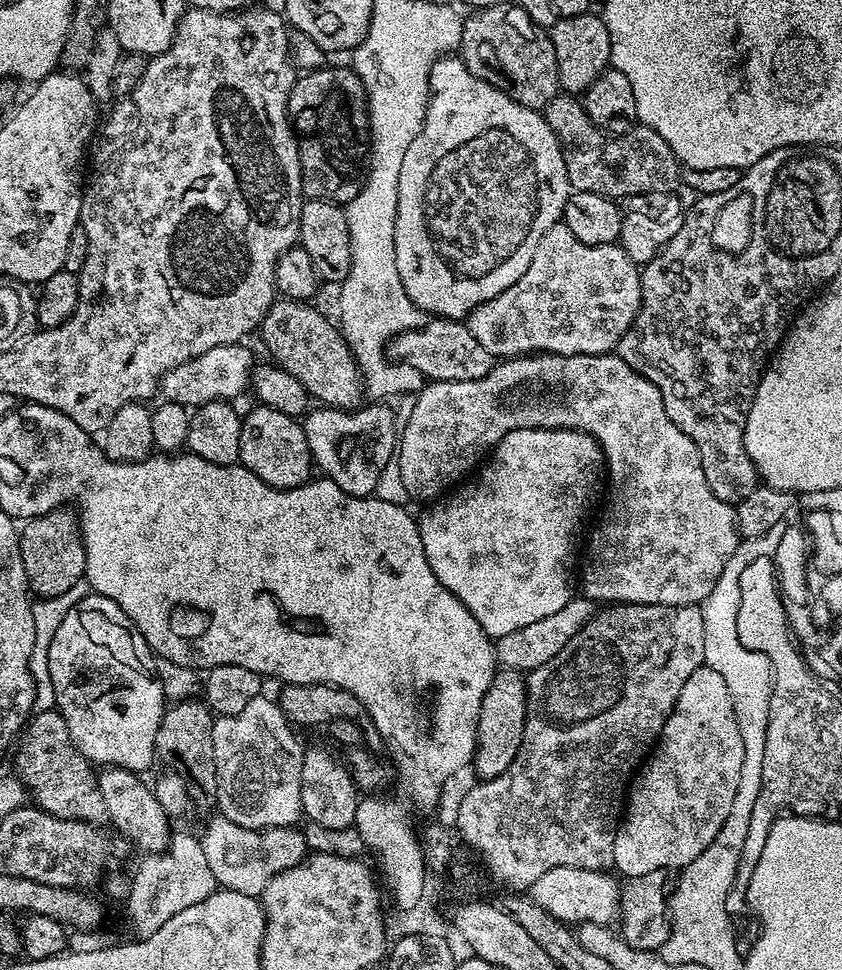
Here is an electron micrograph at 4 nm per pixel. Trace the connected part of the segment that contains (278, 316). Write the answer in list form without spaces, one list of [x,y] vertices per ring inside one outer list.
[[[277,299],[260,320],[258,336],[264,339],[269,354],[273,356],[271,359],[294,374],[294,378],[306,386],[313,401],[318,400],[316,402],[329,408],[355,409],[361,403],[360,395],[363,397],[366,392],[360,367],[344,340],[344,333],[311,306],[311,303],[299,300]]]

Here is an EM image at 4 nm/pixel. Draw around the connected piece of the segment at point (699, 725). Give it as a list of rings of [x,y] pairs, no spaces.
[[[702,666],[698,670],[694,670],[694,674],[690,674],[690,678],[686,678],[685,684],[682,685],[682,694],[678,694],[672,712],[662,726],[660,739],[656,741],[654,751],[647,757],[646,763],[639,769],[638,775],[631,781],[630,787],[627,789],[620,827],[617,828],[614,838],[615,871],[621,877],[627,878],[650,874],[650,870],[673,870],[672,868],[683,870],[690,862],[694,862],[694,858],[698,858],[698,854],[702,854],[702,850],[706,850],[706,846],[710,846],[710,842],[714,842],[714,838],[718,834],[718,830],[722,830],[726,818],[730,818],[730,806],[734,806],[734,794],[738,794],[738,782],[742,778],[743,761],[742,730],[738,730],[738,718],[734,714],[730,690],[726,690],[726,678],[722,678],[722,674],[718,674],[718,670],[710,670],[706,666]]]

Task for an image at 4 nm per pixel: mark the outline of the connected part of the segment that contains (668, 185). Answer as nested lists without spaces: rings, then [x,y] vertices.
[[[561,94],[546,105],[542,115],[554,130],[554,134],[560,143],[560,149],[566,162],[566,174],[568,175],[568,187],[572,192],[589,192],[590,194],[602,194],[609,198],[623,198],[625,196],[645,196],[647,192],[671,192],[675,193],[676,183],[682,180],[682,165],[676,155],[662,142],[654,130],[650,130],[644,124],[637,123],[630,130],[609,134],[603,132],[596,123],[586,114],[583,103],[575,95]]]

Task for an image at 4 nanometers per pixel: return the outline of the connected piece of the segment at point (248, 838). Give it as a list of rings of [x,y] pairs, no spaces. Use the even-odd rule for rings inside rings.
[[[219,814],[209,818],[198,849],[206,856],[207,865],[221,889],[255,897],[264,892],[270,878],[303,863],[308,854],[303,831],[297,827],[247,828]]]

